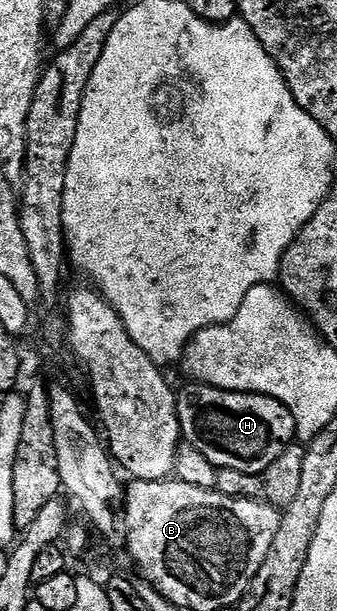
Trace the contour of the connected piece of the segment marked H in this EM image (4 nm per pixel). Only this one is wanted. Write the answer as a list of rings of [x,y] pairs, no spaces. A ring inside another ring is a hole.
[[[189,383],[185,390],[177,393],[177,418],[181,424],[182,438],[201,451],[216,470],[230,469],[244,473],[263,471],[271,467],[271,463],[275,463],[279,455],[283,455],[286,447],[294,444],[297,436],[295,419],[291,411],[266,393],[232,393],[226,389],[216,389],[213,385],[200,383]]]

